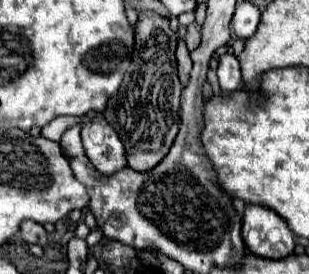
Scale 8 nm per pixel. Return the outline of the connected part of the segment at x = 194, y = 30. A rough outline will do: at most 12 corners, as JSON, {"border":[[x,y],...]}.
{"border":[[192,23],[186,27],[184,37],[188,49],[200,45],[200,25]]}

